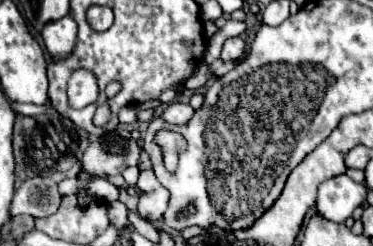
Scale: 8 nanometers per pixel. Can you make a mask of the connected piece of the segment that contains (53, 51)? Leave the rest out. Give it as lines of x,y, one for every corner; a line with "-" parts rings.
64,16
56,22
48,22
48,26
44,26
42,30
42,38
44,44
50,52
52,58
64,58
72,52
74,40
76,40
76,22
72,20
72,16

